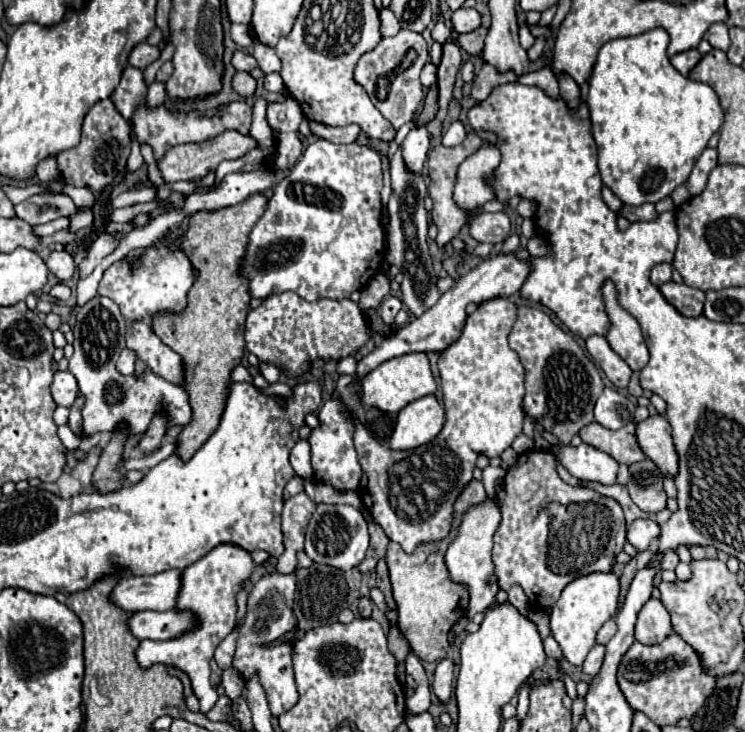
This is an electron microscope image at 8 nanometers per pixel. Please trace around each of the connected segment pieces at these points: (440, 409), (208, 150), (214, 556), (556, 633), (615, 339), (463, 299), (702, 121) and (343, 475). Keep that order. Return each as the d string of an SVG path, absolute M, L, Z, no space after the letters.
M426 395L410 405L406 405L398 413L396 429L390 437L392 449L414 449L432 441L446 423L446 409L434 397Z
M226 131L226 133L222 133L222 137L216 137L214 141L206 141L206 145L178 145L178 147L170 149L166 153L166 157L162 161L158 161L158 169L160 169L166 183L190 181L190 179L206 177L210 171L214 171L218 167L220 161L238 159L254 147L256 147L256 143L250 135L240 135L238 131Z
M218 545L208 555L192 563L182 571L182 593L178 595L178 609L192 609L198 615L200 627L184 633L178 639L172 641L142 641L136 657L142 667L150 667L154 663L164 665L176 665L182 671L188 673L192 679L194 695L200 701L201 712L206 713L218 699L216 689L210 683L211 667L210 659L214 655L214 649L218 643L232 631L236 623L236 593L244 583L250 579L254 571L254 563L250 559L250 553L244 549L238 549L236 545Z
M590 573L586 577L574 579L564 587L560 599L550 609L550 631L570 665L582 667L588 651L596 645L598 629L610 617L614 617L618 609L618 593L620 583L614 573Z
M610 279L602 283L600 291L610 319L606 341L630 365L632 371L644 369L644 365L648 363L648 347L644 343L638 321L618 303L618 293Z
M498 253L486 261L482 261L476 269L468 271L466 275L462 275L456 285L446 291L440 301L428 309L422 317L416 317L410 325L398 329L394 335L390 335L388 339L382 341L380 347L376 347L370 355L362 357L358 361L358 375L364 377L366 373L370 373L372 369L376 369L380 363L384 363L386 359L398 357L398 355L406 355L406 353L420 353L420 351L442 351L448 345L452 345L464 327L464 319L466 319L466 305L468 303L480 304L494 297L506 297L512 295L516 291L520 291L520 287L524 285L524 281L528 279L528 275L532 273L532 263L528 259L520 259L516 253Z
M652 29L636 37L608 41L590 75L588 109L598 145L604 185L626 205L658 203L686 183L710 137L720 129L724 111L706 83L680 75L668 61L668 33Z
M330 399L324 403L324 407L318 413L318 419L320 419L320 427L312 429L312 435L310 435L312 467L314 467L316 479L322 483L334 483L336 489L356 489L360 483L362 469L360 469L356 449L352 443L354 425L348 421L346 415L340 413L340 403L336 399Z

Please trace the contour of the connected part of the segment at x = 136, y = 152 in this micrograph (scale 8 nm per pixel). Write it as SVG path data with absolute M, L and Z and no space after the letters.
M132 133L132 153L130 153L126 171L128 171L128 173L136 173L136 171L142 169L142 165L144 165L144 159L142 159L142 155L140 155L140 145L138 145L138 141L134 139L134 133Z

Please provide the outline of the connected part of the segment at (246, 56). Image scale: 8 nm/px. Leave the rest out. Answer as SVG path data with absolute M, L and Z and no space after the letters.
M234 51L234 55L232 55L232 67L236 71L250 71L250 69L258 67L258 63L256 63L256 59L250 53L246 53L246 51Z

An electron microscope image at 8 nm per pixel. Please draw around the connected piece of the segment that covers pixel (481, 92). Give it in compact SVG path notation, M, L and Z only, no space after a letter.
M484 63L482 65L482 71L476 75L474 83L472 83L472 97L474 99L486 99L490 95L490 91L496 87L496 85L504 85L504 83L512 83L516 81L516 75L514 73L498 73L492 65Z

